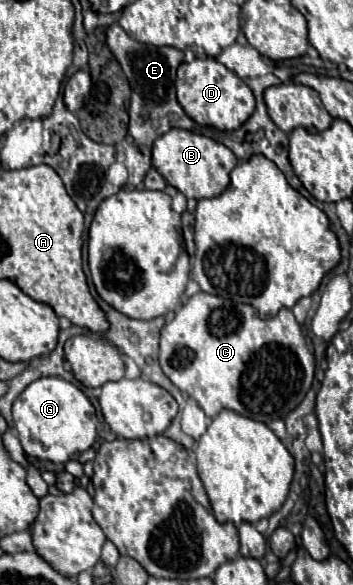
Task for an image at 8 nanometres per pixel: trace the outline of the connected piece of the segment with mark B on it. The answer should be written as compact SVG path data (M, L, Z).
M171 129L153 145L153 167L165 175L165 181L179 189L187 199L209 199L221 195L229 185L229 173L237 165L237 157L223 143L201 133Z

